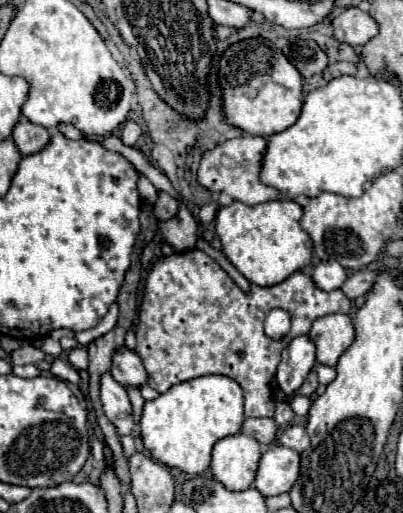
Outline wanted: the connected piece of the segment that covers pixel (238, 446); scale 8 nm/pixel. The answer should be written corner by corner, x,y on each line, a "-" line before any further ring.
225,436
217,440
211,456
211,472
227,490
247,490
253,486
261,456
261,446
253,436

